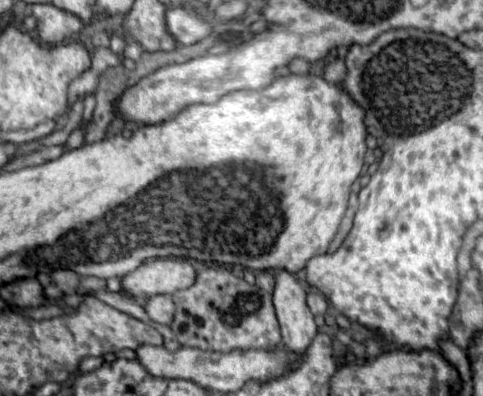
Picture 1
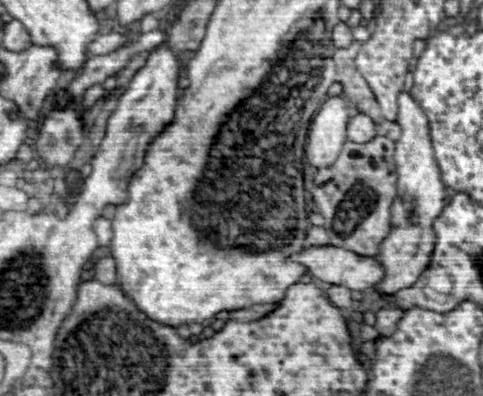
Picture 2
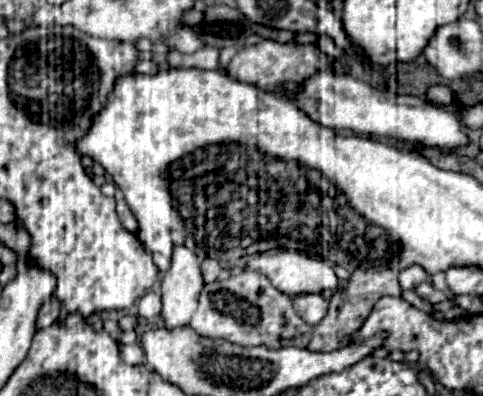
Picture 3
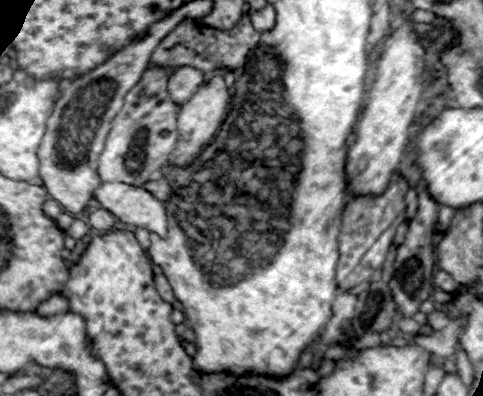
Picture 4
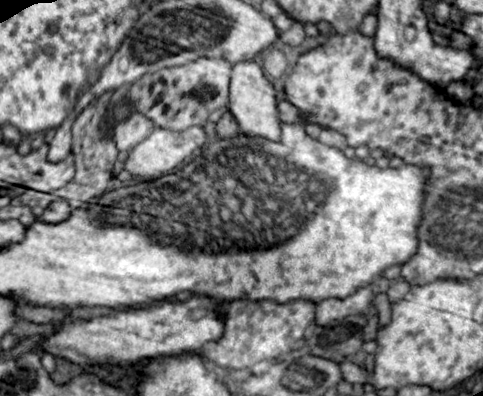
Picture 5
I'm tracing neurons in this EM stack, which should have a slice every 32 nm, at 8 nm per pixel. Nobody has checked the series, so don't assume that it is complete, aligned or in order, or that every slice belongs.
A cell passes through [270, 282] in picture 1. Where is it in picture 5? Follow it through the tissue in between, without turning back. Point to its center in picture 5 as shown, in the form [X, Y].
[226, 127]

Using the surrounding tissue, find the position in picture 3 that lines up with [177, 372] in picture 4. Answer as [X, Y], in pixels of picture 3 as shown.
[57, 163]

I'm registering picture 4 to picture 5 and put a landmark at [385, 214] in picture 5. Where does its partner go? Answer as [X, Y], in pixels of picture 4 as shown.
[242, 346]

